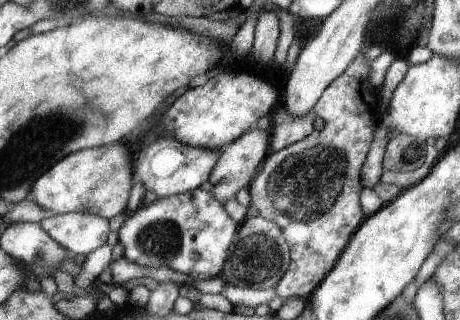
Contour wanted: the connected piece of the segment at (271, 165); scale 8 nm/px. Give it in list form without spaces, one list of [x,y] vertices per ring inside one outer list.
[[[365,47],[362,48],[357,58],[353,60],[353,64],[347,67],[346,70],[323,91],[321,98],[315,103],[313,110],[319,118],[323,118],[325,122],[324,128],[320,131],[315,130],[309,136],[306,136],[305,139],[293,143],[289,147],[282,148],[281,151],[270,152],[262,162],[259,172],[249,186],[251,196],[250,204],[257,208],[262,217],[266,217],[266,219],[270,221],[275,221],[279,225],[279,228],[282,228],[286,240],[290,245],[290,268],[286,274],[282,276],[282,280],[274,286],[276,288],[276,294],[283,299],[287,299],[288,297],[309,298],[309,296],[317,290],[318,284],[333,270],[335,263],[341,258],[342,252],[349,246],[349,240],[352,239],[351,236],[354,236],[353,232],[359,229],[359,224],[361,224],[361,220],[363,220],[363,211],[360,205],[360,192],[363,190],[363,184],[360,178],[361,166],[363,166],[365,156],[367,156],[367,152],[369,152],[371,140],[374,140],[374,128],[378,125],[375,118],[377,118],[377,107],[379,107],[379,90],[375,91],[373,87],[369,88],[369,82],[365,82],[365,80],[369,78],[369,72],[371,72],[371,62],[365,60],[364,53]]]

